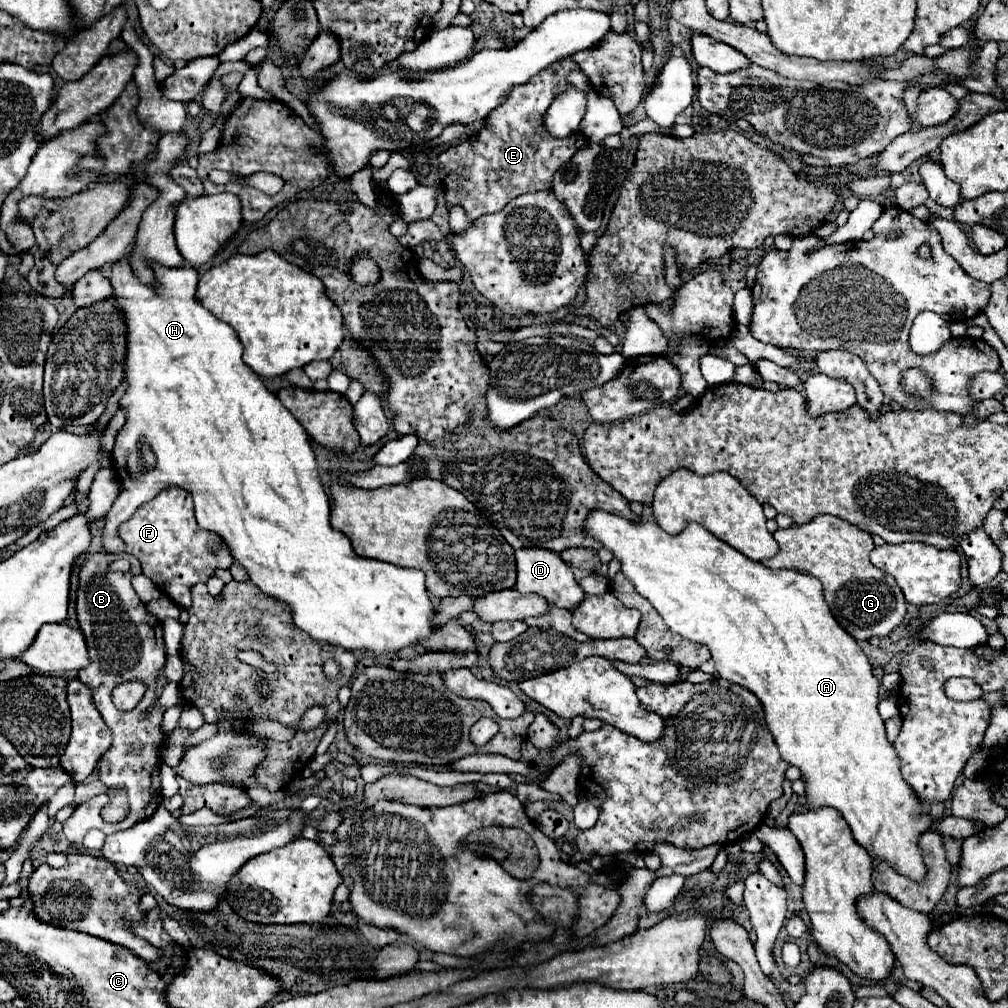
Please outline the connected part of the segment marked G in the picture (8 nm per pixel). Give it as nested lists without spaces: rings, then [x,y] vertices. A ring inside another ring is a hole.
[[[828,514],[816,516],[804,526],[778,528],[774,538],[780,552],[774,558],[766,558],[762,564],[770,568],[790,568],[810,574],[822,582],[824,600],[836,618],[836,622],[856,640],[868,640],[872,636],[886,636],[902,624],[906,614],[906,600],[894,578],[872,566],[868,554],[874,548],[872,536],[842,518]]]

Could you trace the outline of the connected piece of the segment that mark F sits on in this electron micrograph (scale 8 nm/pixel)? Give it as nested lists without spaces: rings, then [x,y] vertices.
[[[170,486],[156,498],[140,506],[134,516],[120,524],[120,538],[126,542],[126,552],[134,554],[142,564],[142,574],[148,576],[182,608],[190,606],[190,588],[206,582],[216,568],[230,568],[232,556],[224,542],[206,530],[200,530],[192,512],[192,494]]]

